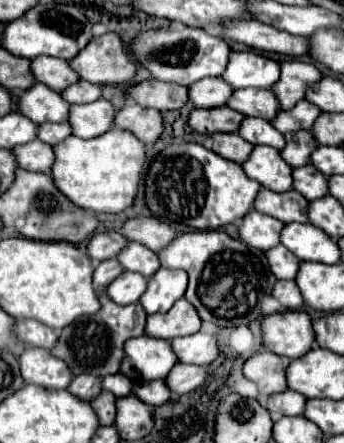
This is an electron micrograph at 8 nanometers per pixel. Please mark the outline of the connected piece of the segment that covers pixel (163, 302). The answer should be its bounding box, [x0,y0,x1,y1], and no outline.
[140,269,188,315]

